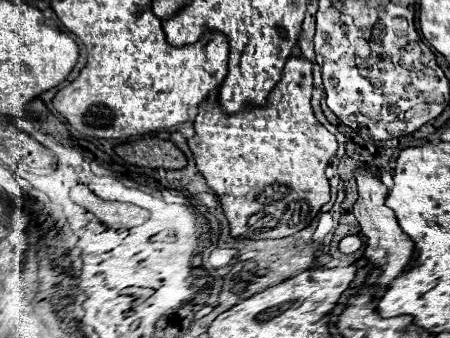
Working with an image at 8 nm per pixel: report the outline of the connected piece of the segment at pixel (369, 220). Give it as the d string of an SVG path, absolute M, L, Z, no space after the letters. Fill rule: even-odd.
M366 163L358 165L354 175L356 175L356 183L358 183L358 193L360 193L358 201L354 203L354 215L356 215L356 219L358 219L358 223L362 227L362 233L368 239L366 257L372 261L374 267L382 269L382 275L378 279L380 291L376 293L376 299L380 299L384 295L386 287L390 285L390 281L394 277L398 277L406 269L406 265L410 263L412 251L414 251L414 243L400 229L400 225L398 225L396 217L394 217L394 211L390 207L386 207L386 193L388 193L388 189L382 183L382 179L372 169L368 169Z

